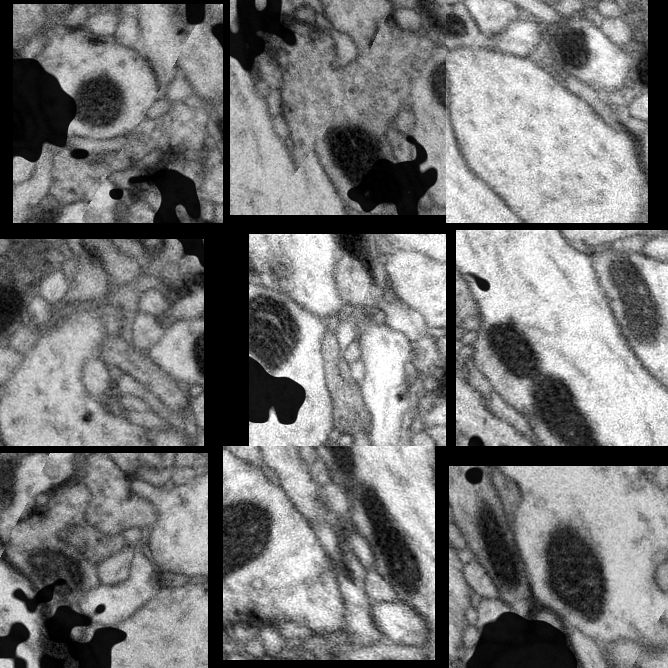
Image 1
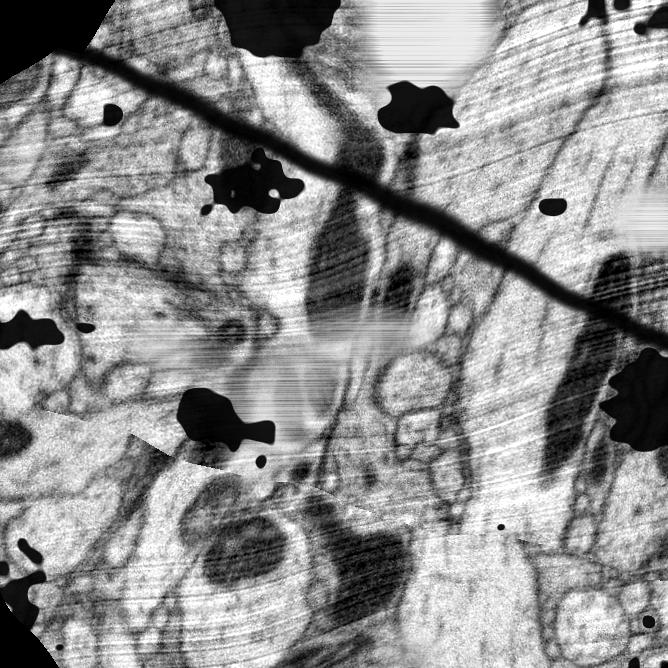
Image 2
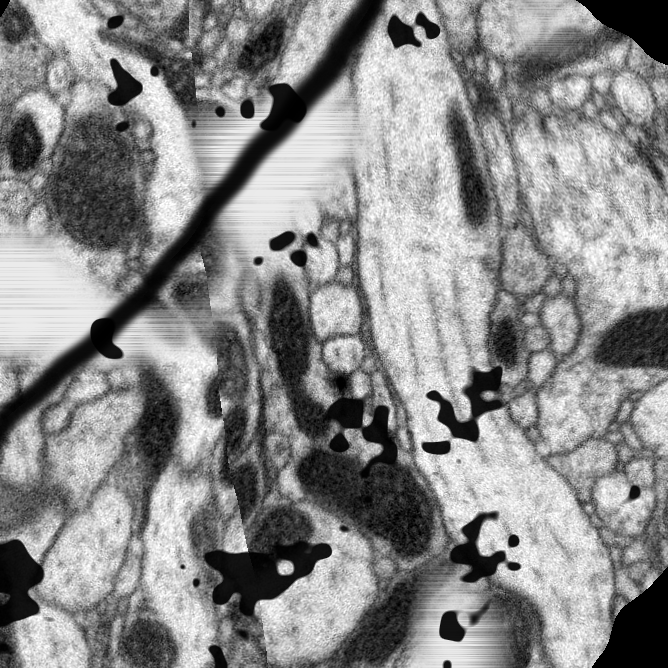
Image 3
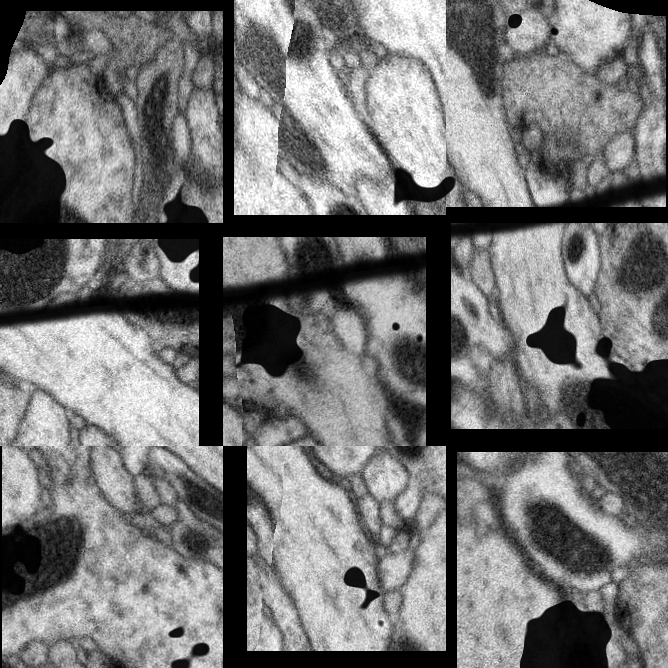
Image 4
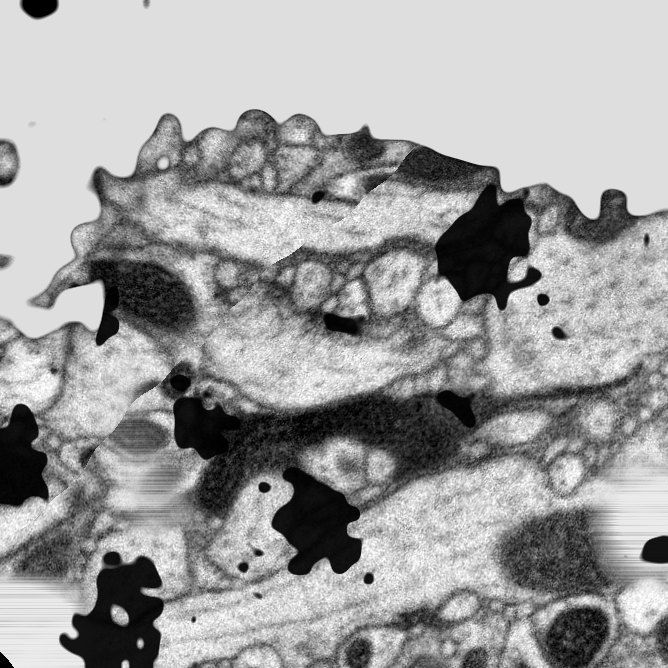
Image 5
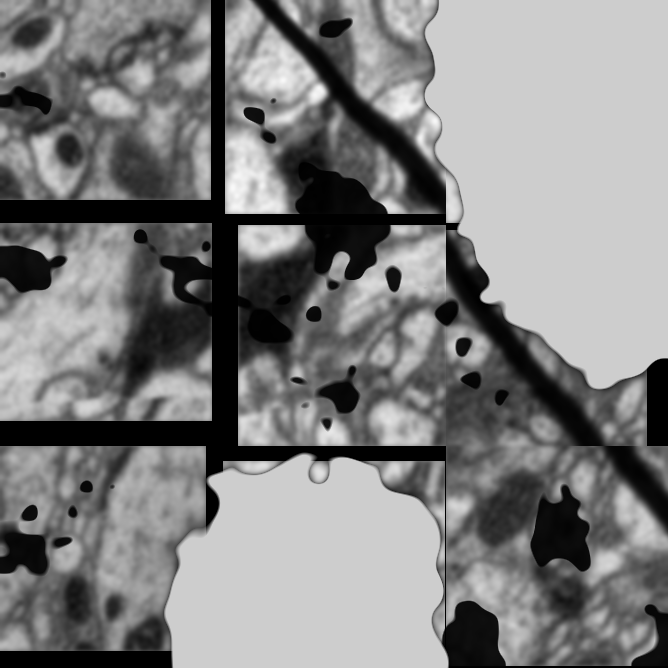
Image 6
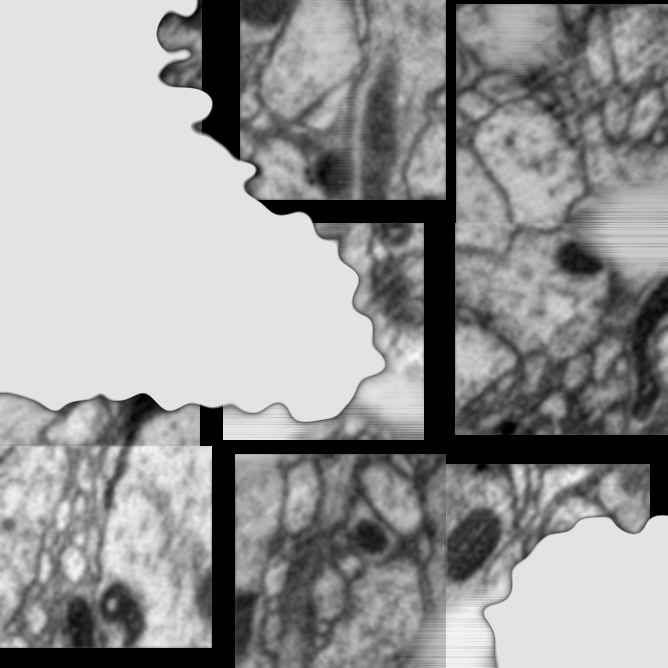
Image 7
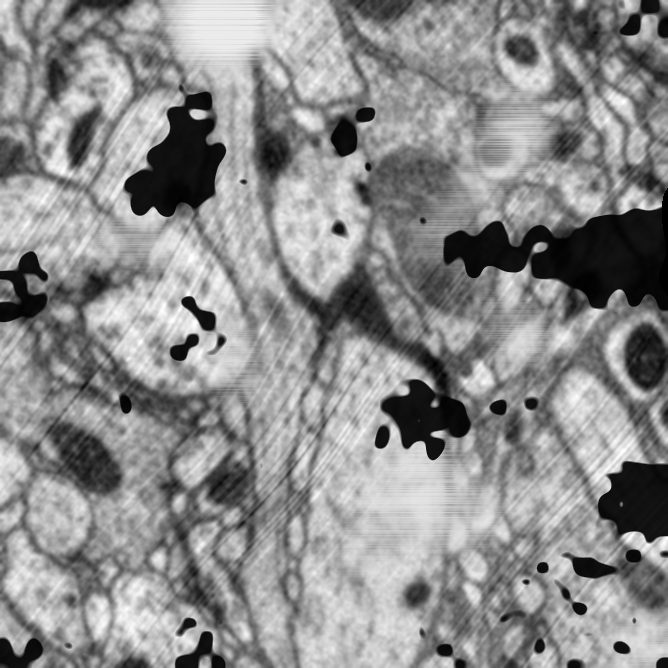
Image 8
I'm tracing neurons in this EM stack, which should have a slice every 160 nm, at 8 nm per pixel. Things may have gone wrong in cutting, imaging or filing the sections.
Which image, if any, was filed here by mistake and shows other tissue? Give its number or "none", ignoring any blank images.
none

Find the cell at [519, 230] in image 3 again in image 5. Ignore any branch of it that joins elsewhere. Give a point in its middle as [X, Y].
[362, 147]

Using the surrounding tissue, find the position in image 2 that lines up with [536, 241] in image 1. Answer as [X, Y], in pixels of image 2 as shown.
[575, 177]

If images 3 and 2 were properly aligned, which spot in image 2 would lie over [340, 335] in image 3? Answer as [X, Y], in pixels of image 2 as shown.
[422, 401]

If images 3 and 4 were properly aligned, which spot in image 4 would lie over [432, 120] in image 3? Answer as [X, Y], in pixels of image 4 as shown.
[333, 633]

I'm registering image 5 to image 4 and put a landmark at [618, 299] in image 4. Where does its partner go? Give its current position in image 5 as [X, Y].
[419, 662]

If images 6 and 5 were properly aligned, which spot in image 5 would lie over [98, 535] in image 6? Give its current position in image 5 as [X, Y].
[657, 353]

